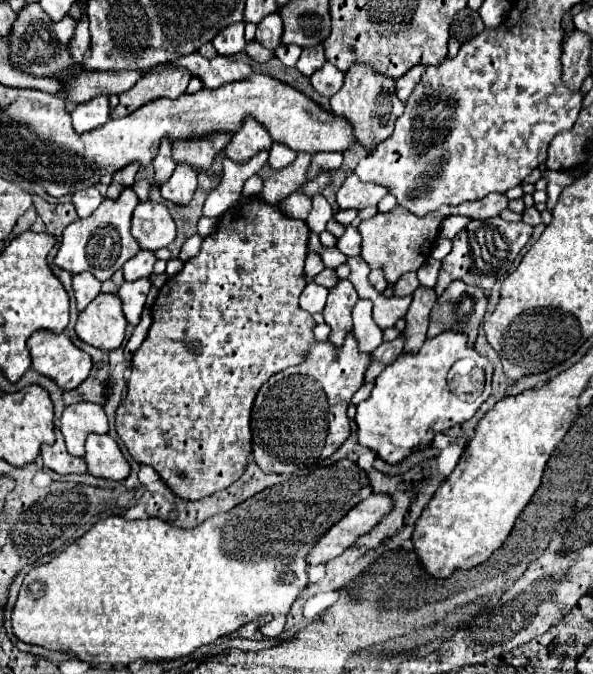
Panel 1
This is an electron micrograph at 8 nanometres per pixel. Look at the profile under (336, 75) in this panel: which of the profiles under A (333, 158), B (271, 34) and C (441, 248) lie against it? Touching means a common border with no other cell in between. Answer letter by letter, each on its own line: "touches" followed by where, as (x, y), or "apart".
A: apart
B: apart
C: apart

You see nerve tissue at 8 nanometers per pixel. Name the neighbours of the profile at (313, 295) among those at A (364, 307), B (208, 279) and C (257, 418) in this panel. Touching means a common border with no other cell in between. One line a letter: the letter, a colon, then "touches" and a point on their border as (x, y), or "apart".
A: apart
B: touches (300, 304)
C: apart

